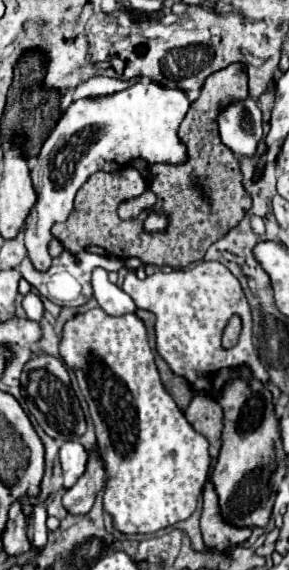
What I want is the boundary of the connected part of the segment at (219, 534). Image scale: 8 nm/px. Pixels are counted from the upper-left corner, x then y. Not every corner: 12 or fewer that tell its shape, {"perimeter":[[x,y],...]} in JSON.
{"perimeter":[[212,479],[202,487],[200,527],[208,547],[228,549],[250,537],[222,517]]}

